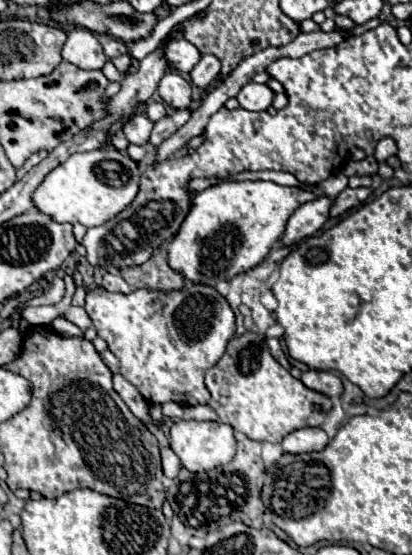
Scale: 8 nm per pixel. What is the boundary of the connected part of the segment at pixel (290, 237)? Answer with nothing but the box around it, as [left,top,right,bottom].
[283,196,333,244]

